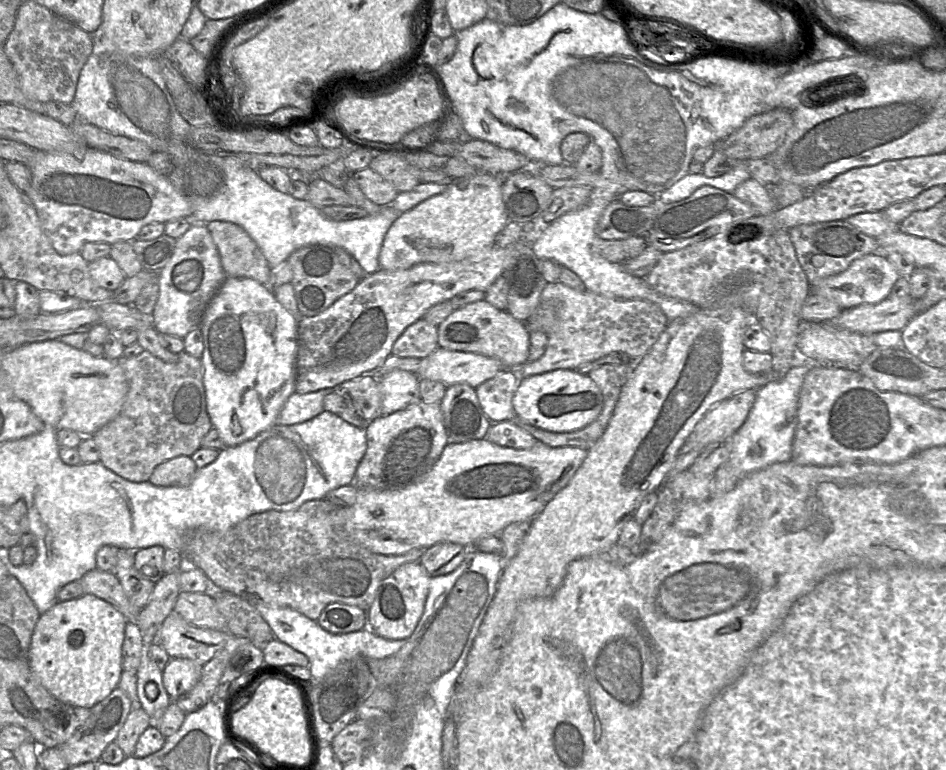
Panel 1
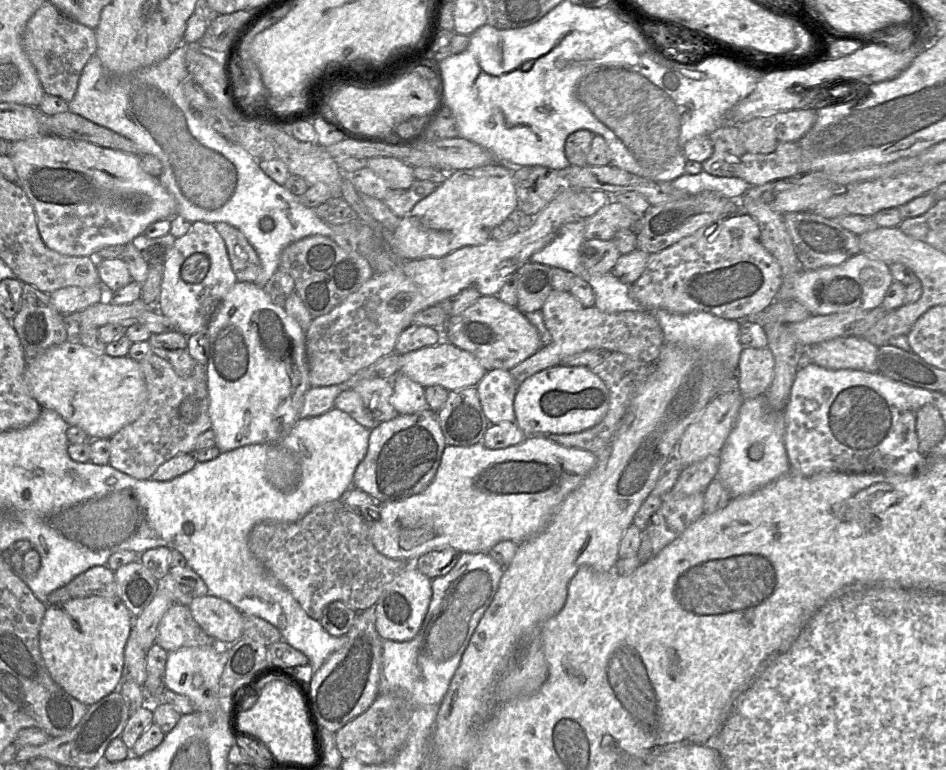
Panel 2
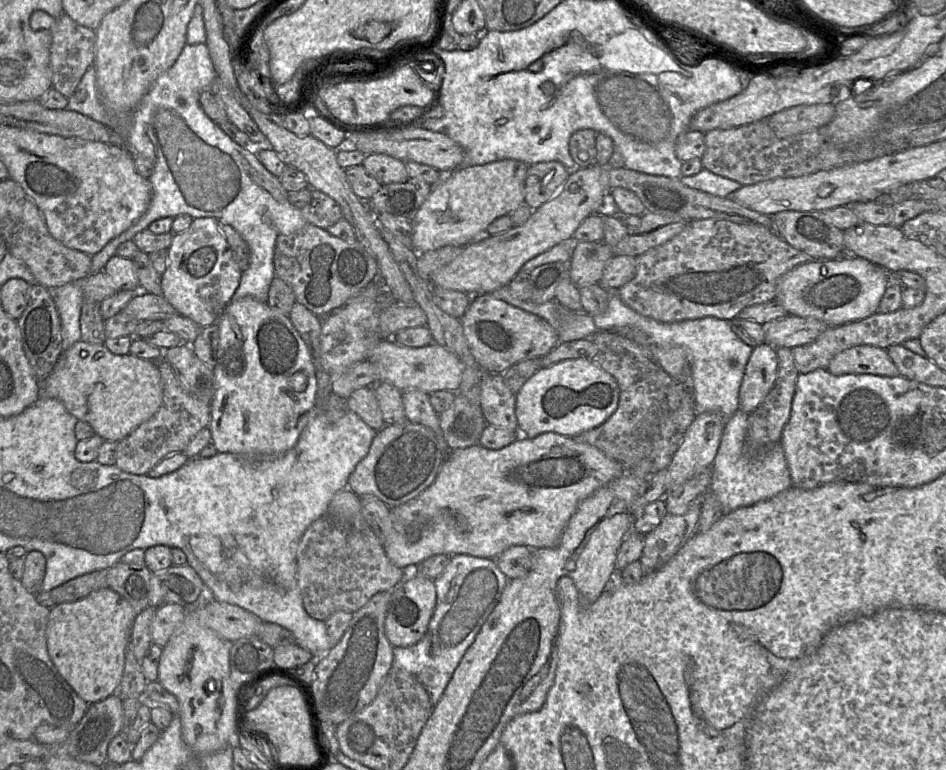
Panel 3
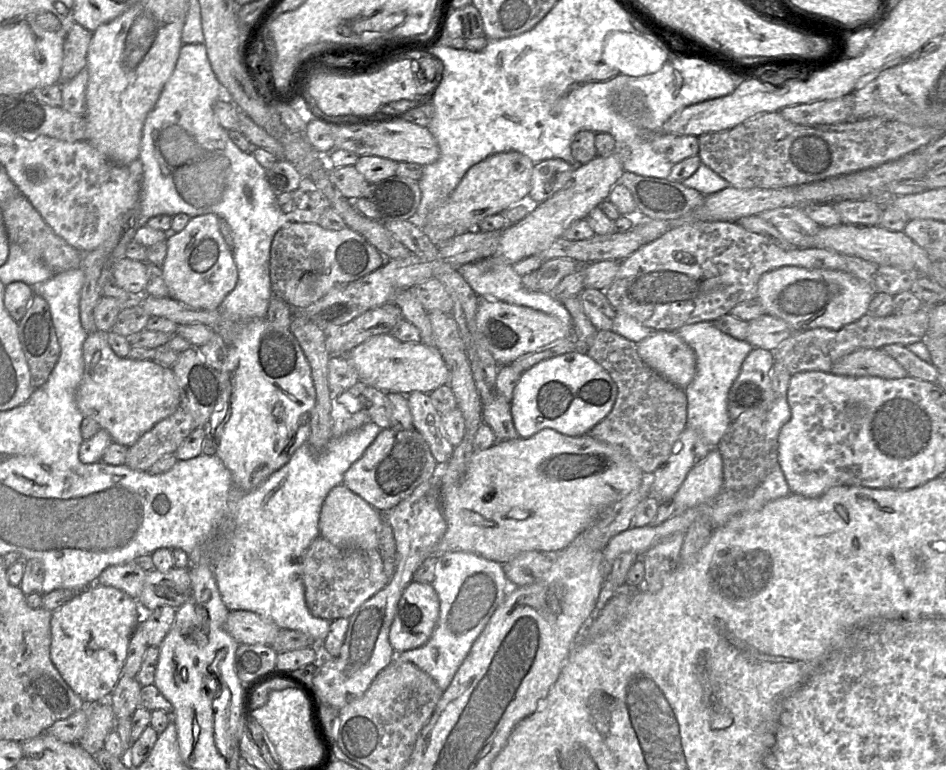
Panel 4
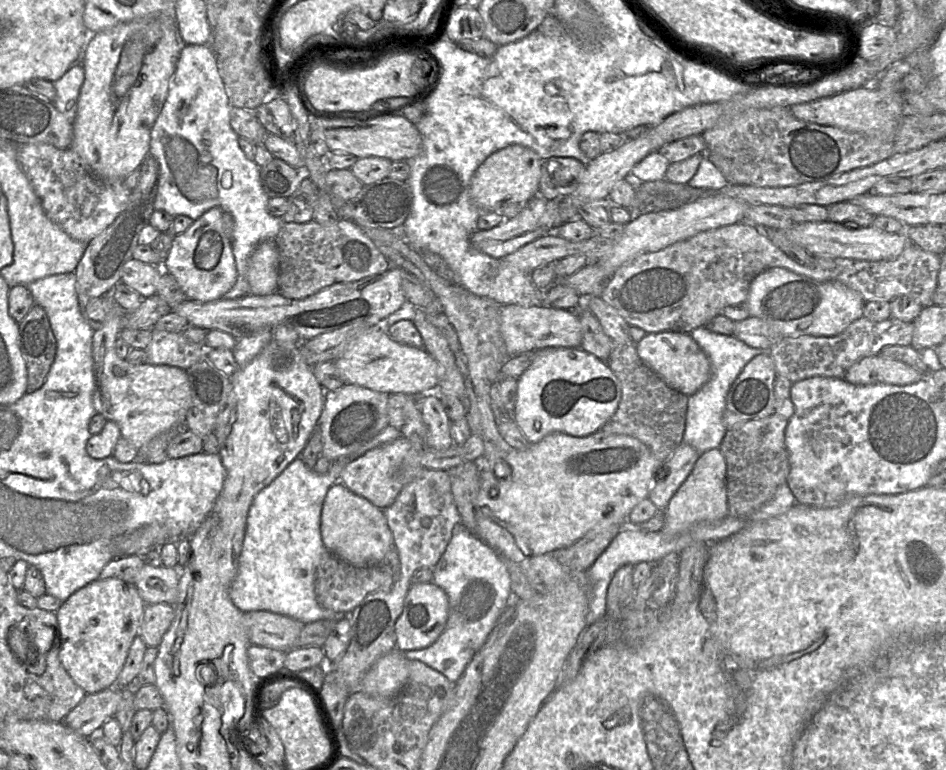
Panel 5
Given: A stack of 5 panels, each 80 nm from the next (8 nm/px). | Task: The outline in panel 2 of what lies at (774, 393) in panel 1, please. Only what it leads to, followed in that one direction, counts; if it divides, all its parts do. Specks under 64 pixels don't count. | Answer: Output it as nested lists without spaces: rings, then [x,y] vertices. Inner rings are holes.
[[[765,394],[744,400],[736,424],[719,452],[720,463],[715,477],[729,491],[731,499],[750,494],[791,471],[785,447],[785,431],[784,409],[772,409]],[[752,446],[762,447],[760,460],[749,457]]]

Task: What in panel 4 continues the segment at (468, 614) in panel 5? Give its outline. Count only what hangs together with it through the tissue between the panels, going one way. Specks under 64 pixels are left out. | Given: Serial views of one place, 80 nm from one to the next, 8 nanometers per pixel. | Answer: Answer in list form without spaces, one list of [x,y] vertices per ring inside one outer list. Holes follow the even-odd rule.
[[[463,551],[446,552],[436,556],[439,560],[432,584],[440,601],[437,626],[426,644],[396,653],[396,656],[426,672],[439,688],[445,691],[491,616],[503,603],[512,585],[506,577],[503,565],[498,562]]]

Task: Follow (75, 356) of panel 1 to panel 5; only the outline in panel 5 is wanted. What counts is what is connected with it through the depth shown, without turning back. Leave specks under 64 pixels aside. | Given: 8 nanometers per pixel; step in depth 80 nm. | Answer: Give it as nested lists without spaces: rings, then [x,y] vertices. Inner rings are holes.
[[[107,293],[105,295],[110,295],[110,302],[113,304],[113,309],[110,312],[110,319],[106,322],[106,324],[102,328],[94,332],[92,338],[92,354],[93,354],[94,374],[95,374],[95,391],[93,394],[93,406],[96,410],[96,413],[102,414],[108,421],[111,420],[116,422],[120,428],[121,437],[127,439],[134,445],[136,449],[139,449],[156,435],[166,432],[175,427],[185,426],[187,411],[191,406],[191,388],[186,374],[186,370],[182,368],[168,366],[168,365],[153,365],[146,362],[140,364],[132,364],[129,363],[126,359],[120,359],[118,357],[115,349],[115,343],[117,338],[120,337],[121,331],[123,330],[122,316],[124,315],[125,310],[115,301],[111,293]]]

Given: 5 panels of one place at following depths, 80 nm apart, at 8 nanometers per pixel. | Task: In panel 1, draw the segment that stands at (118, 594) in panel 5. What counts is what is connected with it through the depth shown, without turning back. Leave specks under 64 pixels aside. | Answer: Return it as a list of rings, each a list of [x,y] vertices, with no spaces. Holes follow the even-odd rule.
[[[92,594],[57,602],[35,626],[29,650],[31,668],[56,699],[91,709],[119,685],[127,622],[114,606]]]

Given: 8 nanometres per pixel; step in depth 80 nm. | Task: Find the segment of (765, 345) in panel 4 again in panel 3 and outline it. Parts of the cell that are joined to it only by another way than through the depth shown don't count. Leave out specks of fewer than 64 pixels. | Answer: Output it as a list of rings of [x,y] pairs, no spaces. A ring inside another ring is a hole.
[[[786,315],[762,324],[765,343],[774,348],[794,348],[814,341],[829,326],[825,322],[811,317]]]

